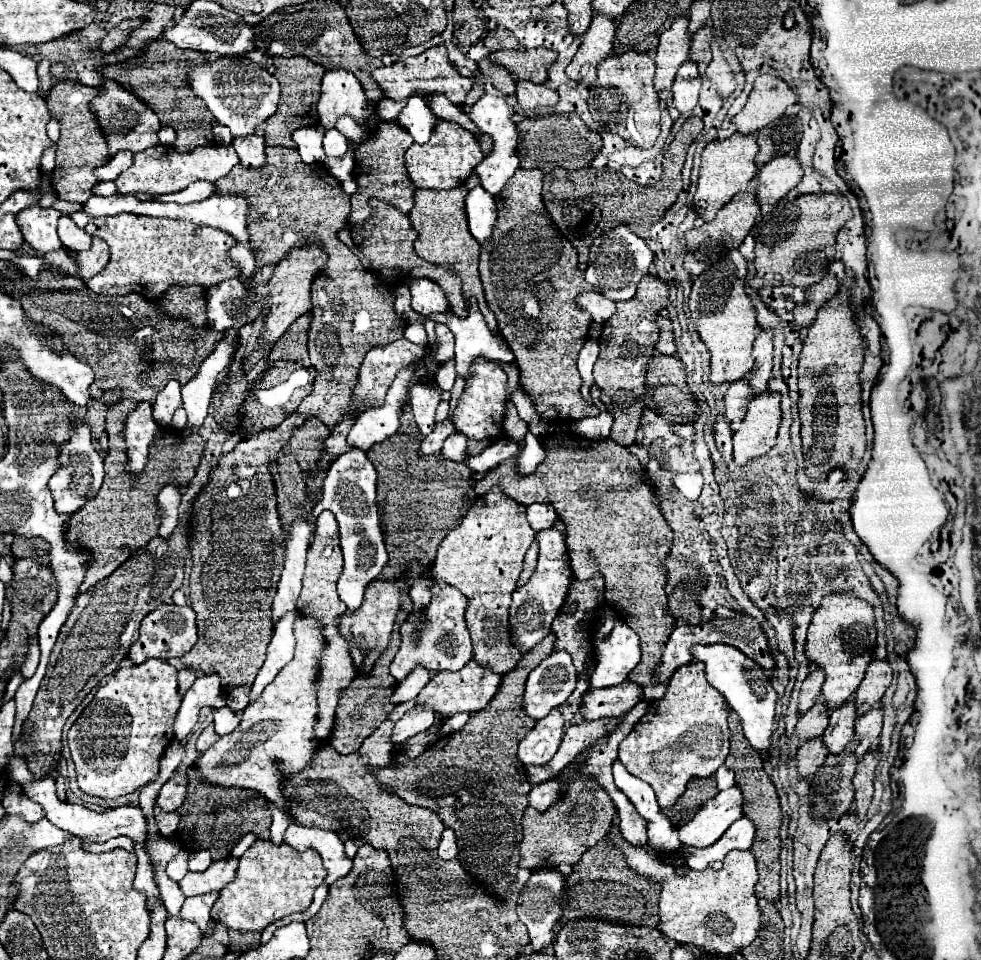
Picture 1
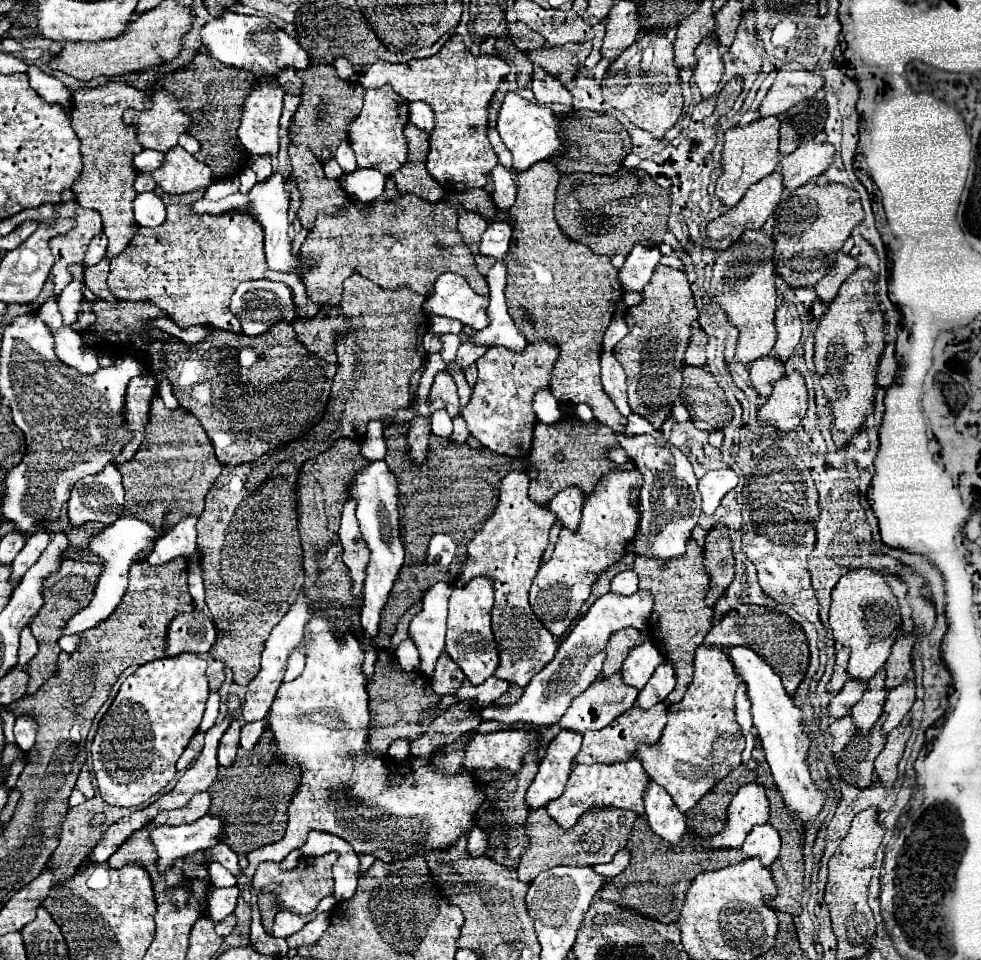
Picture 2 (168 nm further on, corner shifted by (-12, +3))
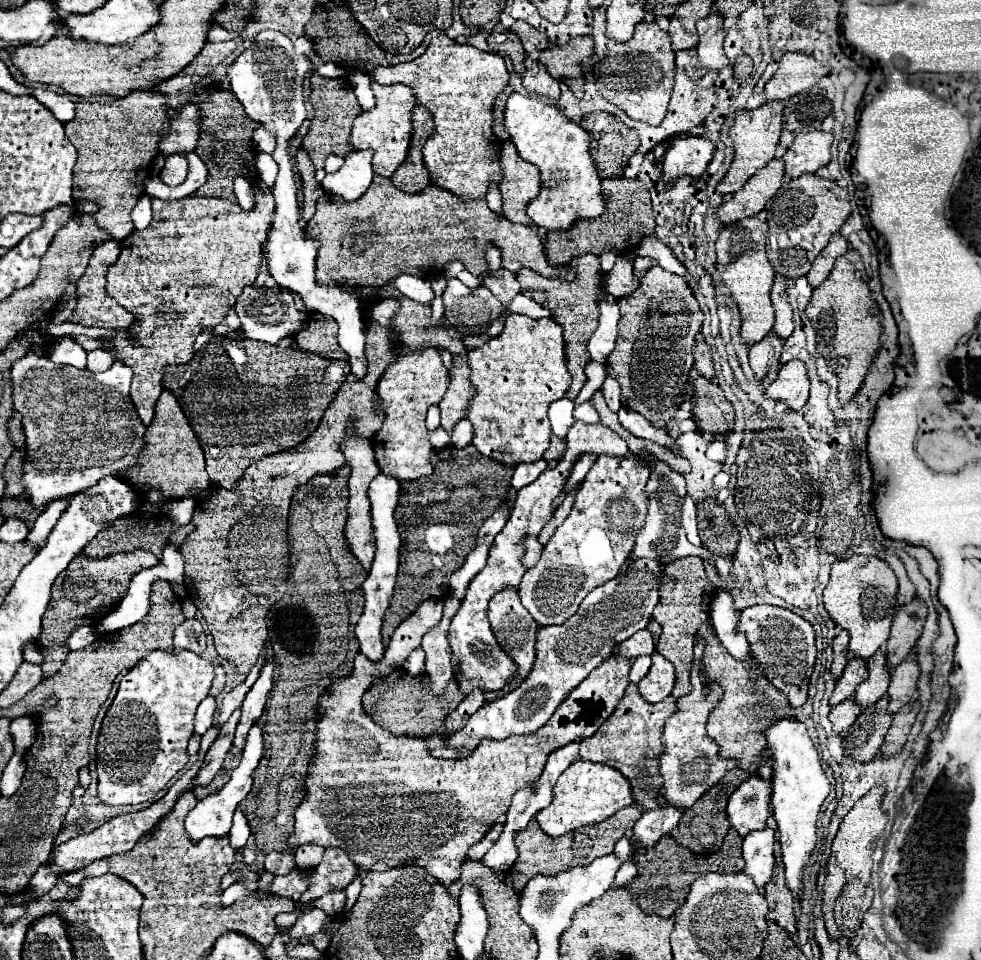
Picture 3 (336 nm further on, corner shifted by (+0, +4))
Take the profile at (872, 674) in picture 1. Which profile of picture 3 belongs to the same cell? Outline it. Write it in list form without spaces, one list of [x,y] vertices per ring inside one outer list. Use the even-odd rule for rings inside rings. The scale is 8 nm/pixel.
[[[915,598],[909,606],[903,606],[897,610],[897,616],[891,626],[891,636],[887,640],[889,670],[893,670],[897,664],[901,664],[909,656],[915,640],[921,636],[925,616],[927,616],[927,606],[919,598]]]

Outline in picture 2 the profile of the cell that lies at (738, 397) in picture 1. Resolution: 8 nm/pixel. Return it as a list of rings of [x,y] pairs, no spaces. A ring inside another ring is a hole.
[[[773,353],[753,361],[751,365],[751,383],[753,383],[753,389],[767,397],[773,389],[773,383],[785,373],[785,365],[783,361],[779,361]]]

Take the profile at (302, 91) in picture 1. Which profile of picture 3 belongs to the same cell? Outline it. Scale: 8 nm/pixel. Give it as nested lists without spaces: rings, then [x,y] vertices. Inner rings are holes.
[[[313,74],[311,76],[309,102],[311,102],[313,110],[315,110],[315,114],[311,118],[309,132],[305,134],[301,146],[309,154],[313,166],[315,168],[323,168],[325,166],[325,158],[329,154],[345,156],[347,152],[351,152],[351,148],[349,148],[351,122],[361,112],[361,106],[357,104],[357,98],[353,94],[353,88],[351,88],[351,84],[347,80],[339,80],[339,78],[333,78],[331,80],[331,78],[323,78],[319,74]]]

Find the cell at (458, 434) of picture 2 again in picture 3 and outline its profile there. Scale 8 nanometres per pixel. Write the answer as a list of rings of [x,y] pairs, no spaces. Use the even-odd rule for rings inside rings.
[[[459,420],[459,422],[453,426],[453,436],[451,436],[453,446],[465,448],[467,444],[471,444],[471,438],[473,438],[471,432],[473,432],[473,428],[471,428],[469,420]]]

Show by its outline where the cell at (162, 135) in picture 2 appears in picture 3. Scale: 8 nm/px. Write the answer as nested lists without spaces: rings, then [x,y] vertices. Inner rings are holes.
[[[183,104],[169,114],[169,132],[161,136],[161,154],[185,154],[193,152],[199,136],[199,108],[195,104]]]

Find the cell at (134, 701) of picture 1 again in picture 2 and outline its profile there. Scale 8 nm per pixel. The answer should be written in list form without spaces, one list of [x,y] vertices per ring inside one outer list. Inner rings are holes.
[[[183,653],[177,657],[163,657],[151,663],[145,663],[129,675],[121,689],[99,723],[99,731],[91,745],[93,767],[101,797],[115,807],[139,807],[145,805],[153,795],[163,791],[167,783],[175,777],[175,763],[189,745],[191,737],[197,733],[205,703],[209,699],[209,679],[207,679],[207,661],[193,653]]]

